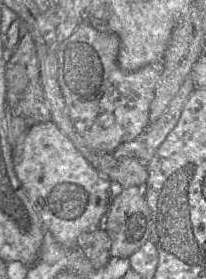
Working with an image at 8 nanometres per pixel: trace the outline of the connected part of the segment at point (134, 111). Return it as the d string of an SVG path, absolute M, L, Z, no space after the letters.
M79 23L74 33L58 44L58 81L70 120L76 132L97 151L112 152L121 143L137 138L149 125L150 104L154 98L163 63L150 63L134 72L126 72L117 62L120 40L117 35Z

